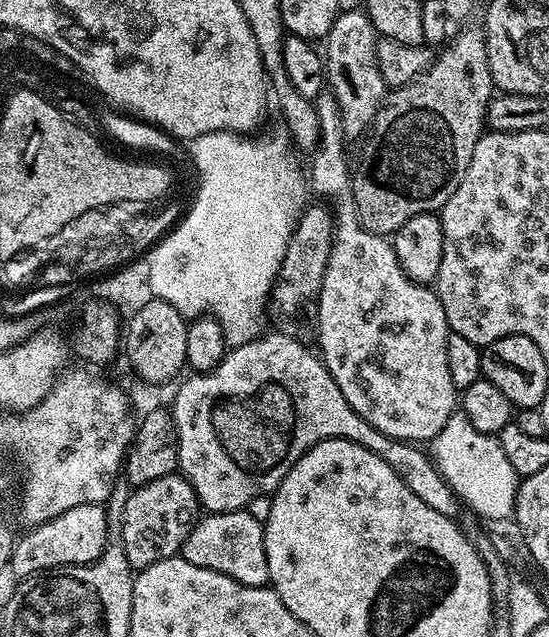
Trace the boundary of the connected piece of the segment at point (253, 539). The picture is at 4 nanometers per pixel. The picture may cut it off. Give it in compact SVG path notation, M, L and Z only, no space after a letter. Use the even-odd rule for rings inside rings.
M246 509L200 516L185 539L181 556L197 567L229 575L237 579L237 583L245 583L249 587L267 585L271 579L269 559L265 555L263 522L253 519L253 515Z

